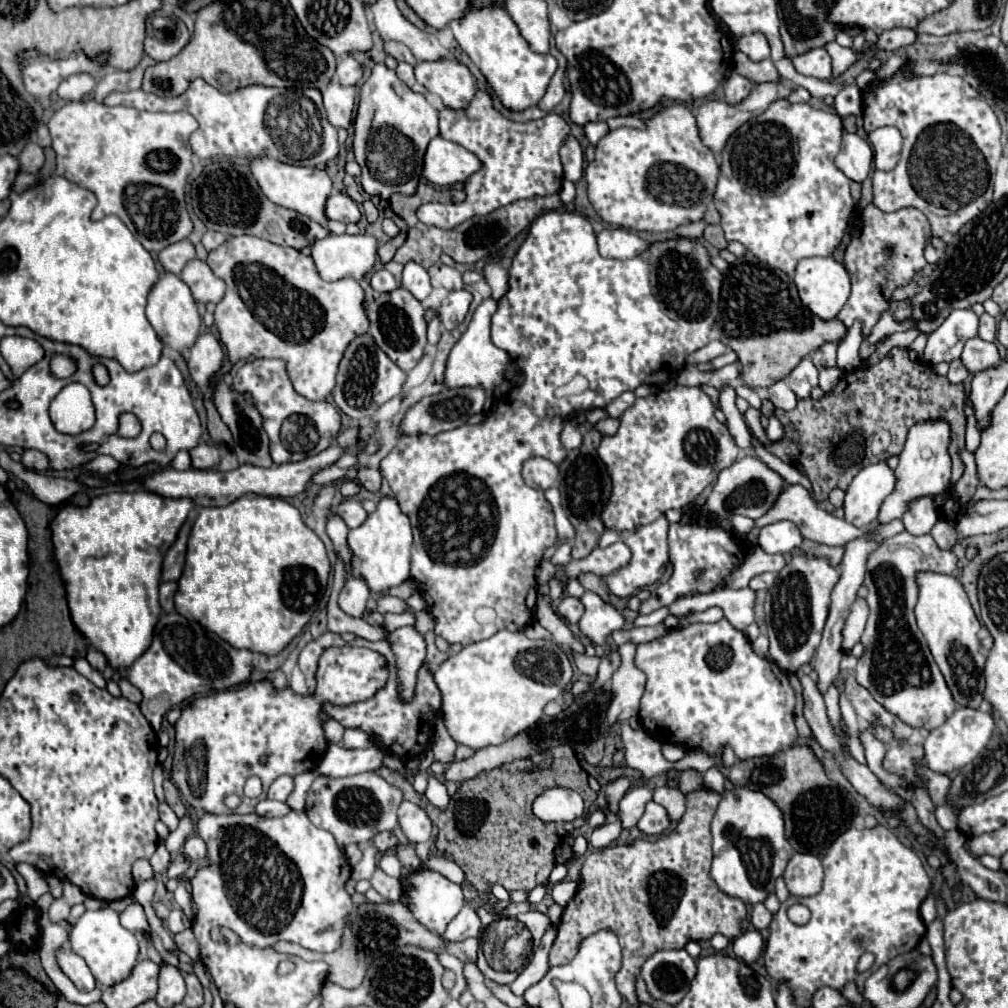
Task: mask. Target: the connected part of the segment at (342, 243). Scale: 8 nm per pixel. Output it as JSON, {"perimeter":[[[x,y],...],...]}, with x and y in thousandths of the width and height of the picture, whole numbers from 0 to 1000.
{"perimeter":[[[328,232],[309,244],[309,256],[320,278],[358,278],[374,256],[374,238],[366,232]]]}

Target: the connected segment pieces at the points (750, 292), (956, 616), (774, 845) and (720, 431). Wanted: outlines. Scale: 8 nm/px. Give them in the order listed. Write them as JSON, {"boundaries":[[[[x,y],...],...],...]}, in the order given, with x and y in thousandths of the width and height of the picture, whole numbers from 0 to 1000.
{"boundaries":[[[[745,250],[731,256],[717,272],[715,312],[711,315],[715,333],[727,335],[727,347],[733,353],[735,379],[743,385],[759,385],[779,375],[797,353],[813,345],[816,339],[832,339],[840,325],[832,317],[814,317],[795,302],[785,276],[773,268],[765,268]]],[[[912,567],[910,569],[912,593],[908,601],[910,621],[916,627],[922,645],[934,663],[938,677],[951,700],[971,702],[975,694],[975,659],[977,651],[971,649],[971,633],[969,627],[973,623],[961,593],[953,581],[953,577],[945,569],[928,569],[928,567]]],[[[727,780],[725,784],[717,784],[715,790],[717,794],[705,815],[705,869],[719,887],[735,891],[739,897],[757,895],[769,883],[769,871],[779,865],[787,845],[779,831],[777,806],[755,784],[745,784],[743,780]]],[[[674,381],[666,387],[656,387],[640,395],[632,395],[630,401],[618,409],[612,431],[598,433],[592,446],[594,454],[602,462],[602,468],[606,470],[608,480],[606,494],[596,510],[602,526],[610,528],[632,526],[634,522],[646,520],[666,504],[680,504],[703,480],[707,480],[707,476],[717,464],[731,458],[733,444],[729,442],[725,431],[721,429],[721,423],[715,421],[707,409],[709,403],[695,385]]]]}

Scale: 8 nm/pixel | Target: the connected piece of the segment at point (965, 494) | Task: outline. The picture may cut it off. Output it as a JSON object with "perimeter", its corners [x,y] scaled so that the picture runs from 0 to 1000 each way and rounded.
{"perimeter":[[[953,446],[953,456],[957,460],[957,468],[951,474],[951,478],[947,478],[947,482],[943,486],[947,486],[947,496],[951,500],[957,500],[957,498],[961,498],[965,494],[967,484],[971,482],[971,476],[969,476],[969,468],[967,468],[965,450],[961,446]]]}

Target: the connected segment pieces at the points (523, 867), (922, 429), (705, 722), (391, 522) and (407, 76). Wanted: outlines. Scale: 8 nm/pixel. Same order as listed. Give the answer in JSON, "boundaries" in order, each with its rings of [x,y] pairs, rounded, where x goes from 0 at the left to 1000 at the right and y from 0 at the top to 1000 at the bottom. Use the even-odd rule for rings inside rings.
{"boundaries":[[[[559,738],[559,740],[551,740],[551,742],[545,742],[543,746],[539,748],[531,748],[527,750],[525,754],[519,752],[519,754],[511,754],[511,756],[505,756],[503,760],[495,760],[487,766],[479,766],[467,774],[461,774],[457,778],[457,782],[449,788],[443,804],[434,804],[432,800],[428,800],[428,796],[414,788],[408,780],[408,776],[398,770],[396,766],[390,766],[382,760],[378,760],[376,764],[372,764],[378,772],[382,772],[384,776],[388,776],[390,780],[396,780],[396,784],[400,784],[400,792],[418,800],[426,812],[436,819],[436,827],[434,827],[434,833],[432,833],[432,839],[436,845],[439,847],[445,847],[449,849],[449,853],[457,859],[457,863],[461,865],[461,871],[463,875],[475,885],[477,893],[479,895],[485,895],[487,891],[487,879],[489,877],[497,877],[501,883],[505,885],[511,885],[511,883],[529,883],[531,879],[537,879],[537,877],[543,877],[545,875],[545,867],[551,859],[551,839],[568,823],[576,821],[576,817],[580,815],[580,810],[586,802],[586,798],[590,796],[592,792],[592,786],[586,784],[584,776],[582,776],[582,766],[574,760],[574,754],[572,754],[572,748],[566,740]],[[541,752],[547,752],[549,758],[545,762],[537,762],[537,756]],[[547,780],[559,780],[559,782],[568,782],[570,786],[574,786],[580,794],[580,808],[568,815],[539,815],[535,812],[531,812],[531,808],[527,806],[527,798],[529,798],[529,792],[533,788],[537,788],[539,784],[547,782]]],[[[912,419],[904,423],[898,444],[892,450],[892,462],[888,466],[890,482],[886,490],[876,498],[870,518],[884,518],[888,514],[894,514],[904,494],[920,490],[924,492],[936,490],[936,486],[943,482],[943,452],[939,450],[941,440],[943,440],[943,423],[939,423],[939,419]]],[[[717,613],[717,615],[709,617],[709,619],[695,619],[695,617],[691,617],[691,619],[684,619],[680,623],[666,623],[656,633],[650,633],[646,637],[634,639],[632,641],[632,649],[630,649],[630,661],[634,665],[638,665],[640,671],[642,671],[642,681],[640,681],[640,688],[636,692],[636,704],[634,704],[634,710],[636,710],[636,706],[638,706],[638,710],[634,714],[636,714],[636,720],[648,732],[652,732],[656,738],[666,736],[666,738],[674,738],[674,740],[680,740],[680,742],[695,742],[695,744],[701,744],[701,746],[715,744],[719,738],[723,738],[727,742],[729,750],[733,750],[735,754],[741,754],[741,752],[749,752],[749,750],[769,748],[773,744],[783,742],[791,734],[791,724],[789,724],[789,716],[787,716],[789,690],[787,690],[787,683],[783,681],[781,669],[777,665],[773,665],[773,661],[769,661],[769,657],[751,651],[747,647],[747,643],[745,643],[743,633],[735,625],[731,625],[721,613]]],[[[378,492],[378,496],[374,498],[374,506],[368,508],[356,524],[346,526],[346,544],[350,548],[350,569],[360,571],[364,581],[374,589],[384,587],[388,581],[396,581],[398,577],[406,575],[408,540],[410,540],[410,530],[408,530],[408,520],[406,520],[404,510],[400,510],[400,506],[398,506],[392,492]]],[[[396,62],[394,67],[392,67],[392,71],[394,71],[394,75],[396,75],[396,77],[398,77],[410,91],[418,91],[418,93],[424,91],[424,87],[412,79],[412,75],[410,75],[410,65],[408,65],[408,63],[404,63],[404,62]]]]}

